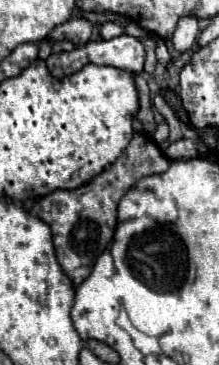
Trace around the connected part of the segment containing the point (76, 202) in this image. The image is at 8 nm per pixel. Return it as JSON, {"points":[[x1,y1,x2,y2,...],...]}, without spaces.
{"points":[[133,132,133,138,127,150,99,176,75,190,55,190,47,196,41,196,29,210,31,216,47,222,53,232,53,244,57,262,61,264,67,278,73,286,79,286,93,268,97,256,111,244,113,232,117,226,117,204,121,196,143,176,161,174,171,166,161,152,161,148,145,132]]}

